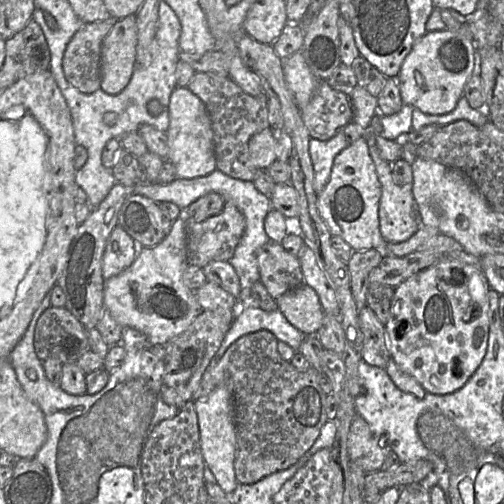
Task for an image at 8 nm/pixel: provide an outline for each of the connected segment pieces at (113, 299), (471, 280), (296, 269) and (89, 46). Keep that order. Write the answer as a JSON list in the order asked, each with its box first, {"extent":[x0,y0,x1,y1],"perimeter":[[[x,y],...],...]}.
[{"extent":[104,211,201,345],"perimeter":[[[184,211],[173,221],[169,234],[160,244],[139,248],[138,255],[127,269],[104,280],[104,307],[121,327],[140,331],[153,345],[164,345],[184,332],[201,312],[195,292],[182,281],[189,265]]]},{"extent":[385,258,488,395],"perimeter":[[[442,258],[400,283],[394,290],[385,326],[391,358],[405,373],[414,377],[427,393],[444,395],[457,391],[481,364],[488,346],[488,281],[478,266]]]},{"extent":[257,240,303,300],"perimeter":[[[270,240],[261,247],[257,262],[260,281],[274,300],[303,283],[298,257],[289,254],[280,243]]]},{"extent":[63,17,116,94],"perimeter":[[[112,17],[93,23],[85,23],[73,35],[64,52],[63,71],[67,81],[80,92],[90,94],[100,88],[100,66],[102,42],[116,19]]]}]

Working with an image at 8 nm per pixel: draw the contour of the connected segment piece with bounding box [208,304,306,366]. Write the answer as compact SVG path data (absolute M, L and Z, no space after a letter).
M248 304L244 309L238 309L230 329L208 366L214 366L228 347L240 337L260 330L270 331L278 341L287 343L296 352L306 336L291 325L279 309L264 311Z

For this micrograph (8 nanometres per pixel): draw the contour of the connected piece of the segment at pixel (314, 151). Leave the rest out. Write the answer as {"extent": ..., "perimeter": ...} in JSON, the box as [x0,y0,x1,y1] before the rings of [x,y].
{"extent":[309,130,348,194],"perimeter":[[[342,130],[326,141],[310,138],[309,153],[314,170],[313,188],[316,194],[327,184],[334,158],[348,145]]]}

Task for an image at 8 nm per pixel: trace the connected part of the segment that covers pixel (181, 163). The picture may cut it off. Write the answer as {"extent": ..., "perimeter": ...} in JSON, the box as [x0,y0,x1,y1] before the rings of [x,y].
{"extent":[168,87,216,179],"perimeter":[[[176,87],[169,101],[168,160],[174,165],[177,179],[206,176],[216,169],[213,130],[204,103],[187,87]]]}

